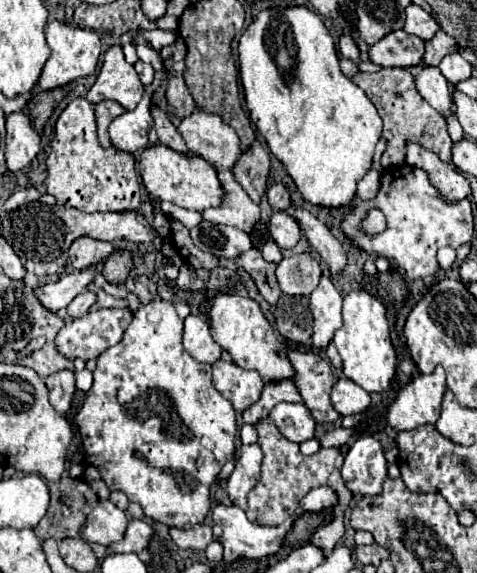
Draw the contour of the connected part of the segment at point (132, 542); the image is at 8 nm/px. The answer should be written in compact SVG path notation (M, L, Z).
M130 520L124 538L120 542L112 544L108 548L108 554L114 554L114 552L136 552L138 554L144 548L148 548L152 534L154 534L154 528L148 522L144 522L144 520Z

